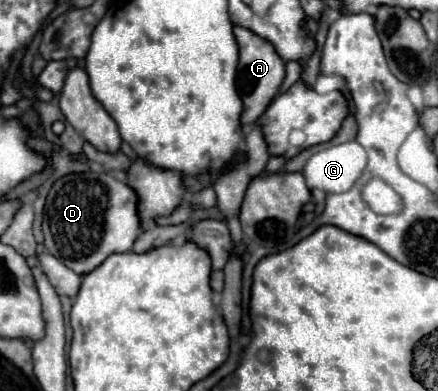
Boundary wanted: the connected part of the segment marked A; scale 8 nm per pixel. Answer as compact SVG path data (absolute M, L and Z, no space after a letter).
M235 26L233 28L237 44L239 44L239 72L237 72L237 90L243 90L243 116L241 122L253 124L263 112L265 108L271 104L271 100L277 96L279 86L285 78L285 60L275 52L275 46L271 46L271 42L267 42L265 38L259 38L255 32L243 28L243 26Z

